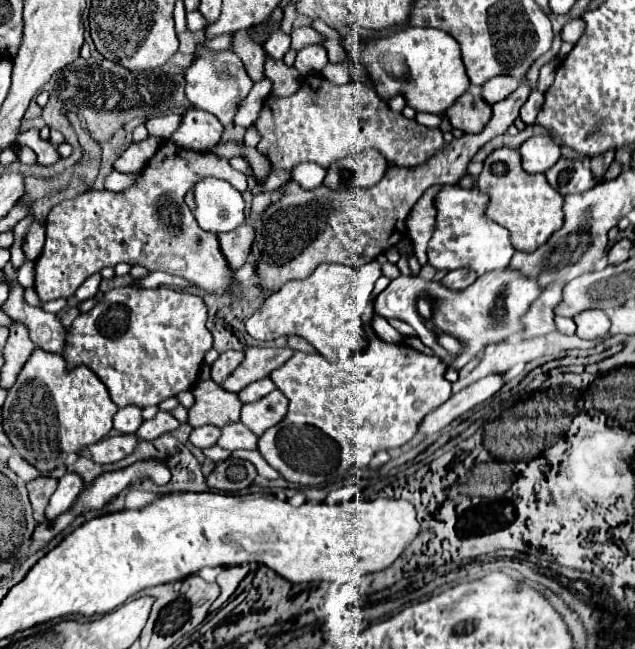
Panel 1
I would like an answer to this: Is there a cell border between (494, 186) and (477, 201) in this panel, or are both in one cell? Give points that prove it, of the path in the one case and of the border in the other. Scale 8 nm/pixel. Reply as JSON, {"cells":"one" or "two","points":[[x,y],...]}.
{"cells":"two","points":[[475,184],[481,189],[481,192],[490,196],[486,215],[493,222],[509,230],[516,251]]}

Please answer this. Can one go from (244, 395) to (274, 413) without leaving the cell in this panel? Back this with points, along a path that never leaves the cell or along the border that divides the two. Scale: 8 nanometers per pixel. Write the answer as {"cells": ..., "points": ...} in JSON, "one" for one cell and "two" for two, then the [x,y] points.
{"cells":"two","points":[[244,405],[250,404],[251,402],[256,402],[257,400],[264,398],[267,394],[269,394],[269,392],[272,392],[276,389]]}

